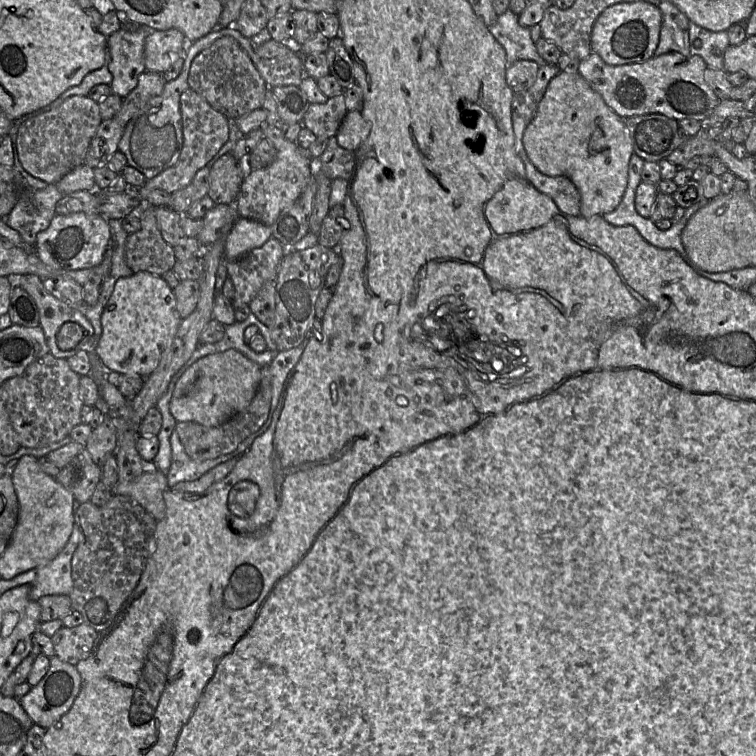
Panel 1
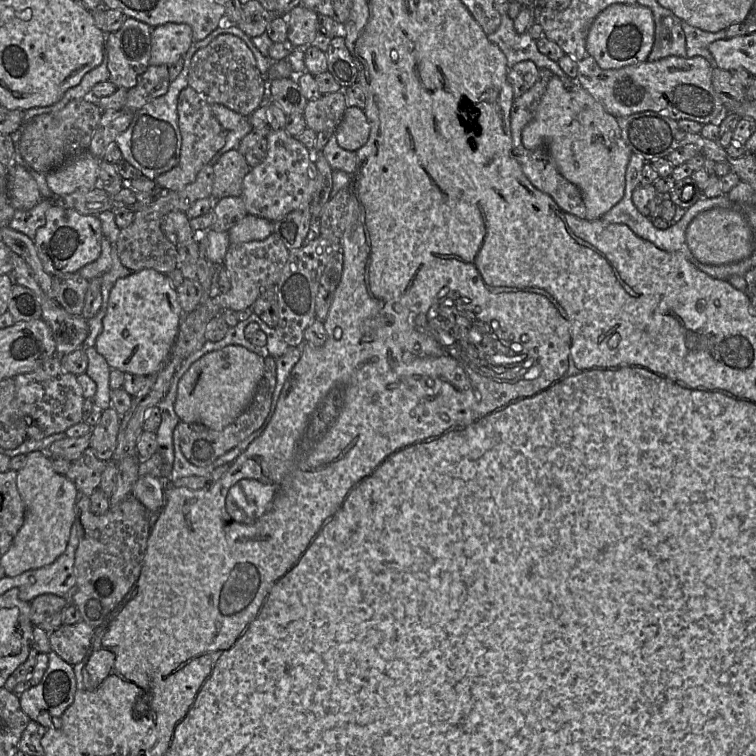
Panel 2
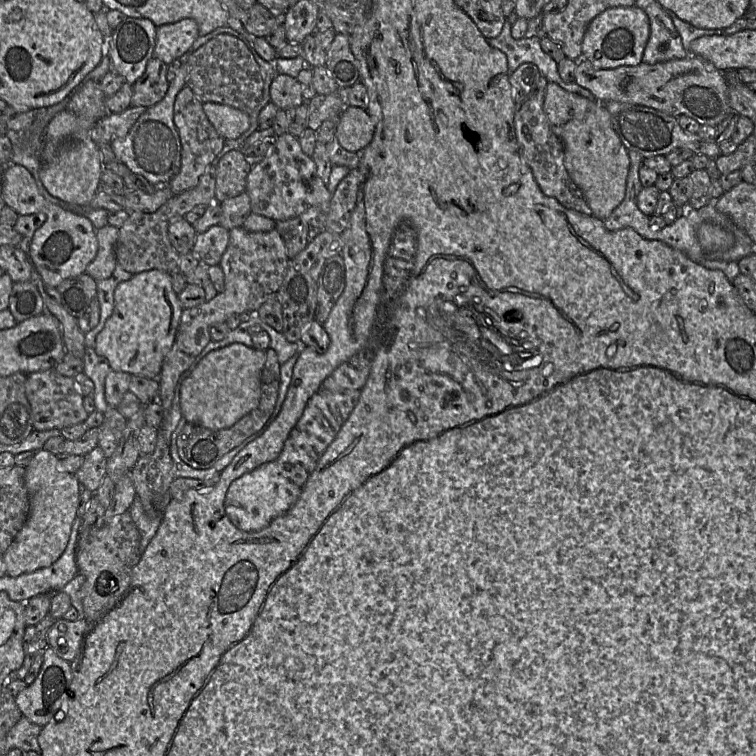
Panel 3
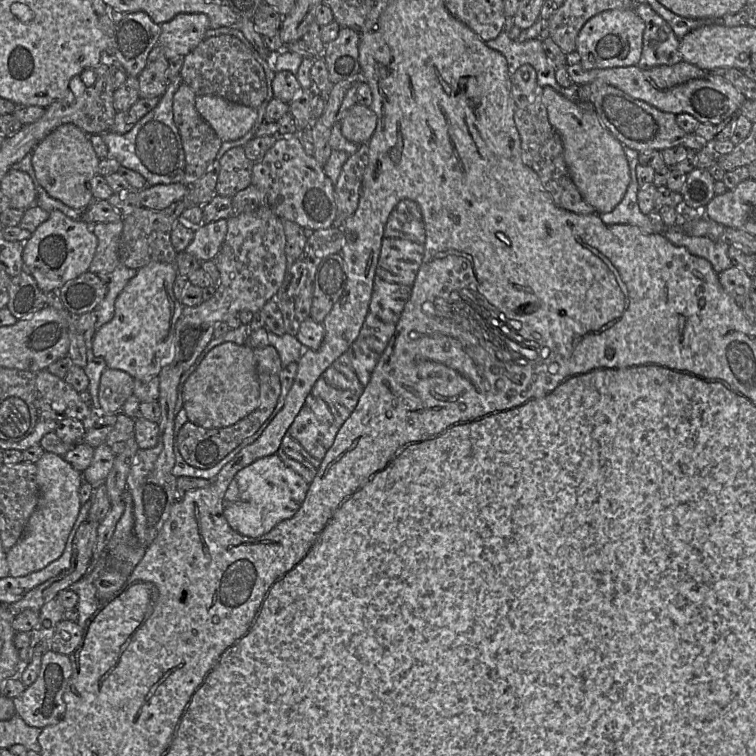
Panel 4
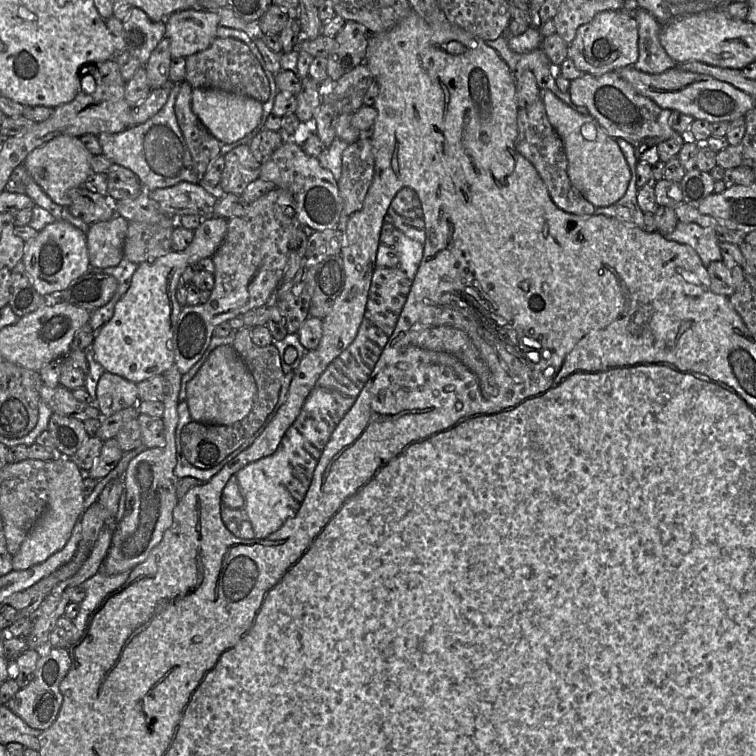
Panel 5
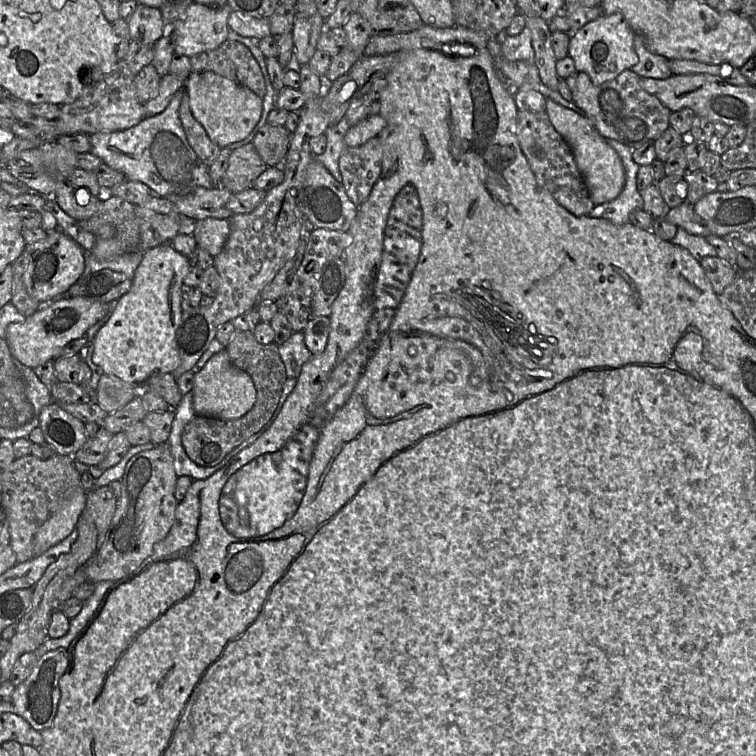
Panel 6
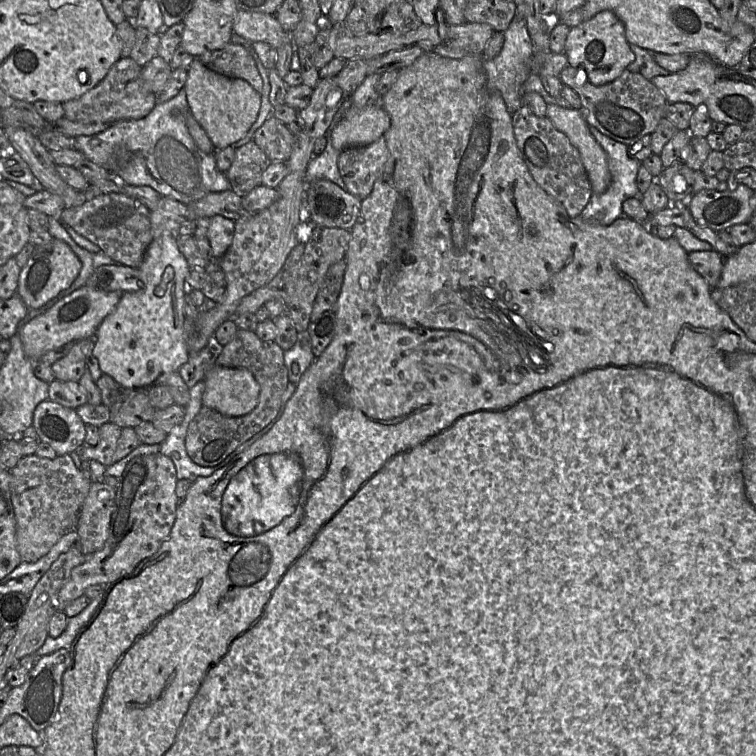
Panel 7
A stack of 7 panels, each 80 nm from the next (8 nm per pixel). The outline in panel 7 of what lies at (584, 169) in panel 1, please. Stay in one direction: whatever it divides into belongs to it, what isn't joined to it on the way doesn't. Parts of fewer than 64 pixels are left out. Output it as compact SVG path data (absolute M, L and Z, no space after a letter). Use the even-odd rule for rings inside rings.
M547 104L547 118L579 151L594 194L604 193L611 183L607 155L590 132L583 110Z

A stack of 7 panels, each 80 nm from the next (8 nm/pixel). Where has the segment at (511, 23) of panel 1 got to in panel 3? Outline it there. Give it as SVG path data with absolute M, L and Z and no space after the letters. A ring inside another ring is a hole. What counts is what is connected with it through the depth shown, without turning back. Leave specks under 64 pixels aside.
M506 17L501 33L496 38L487 39L491 47L499 49L506 55L510 74L523 63L533 63L548 82L556 83L568 92L596 101L589 90L575 82L567 83L561 79L558 73L558 63L542 50L540 38L533 36L514 39L511 36L511 28L512 25Z

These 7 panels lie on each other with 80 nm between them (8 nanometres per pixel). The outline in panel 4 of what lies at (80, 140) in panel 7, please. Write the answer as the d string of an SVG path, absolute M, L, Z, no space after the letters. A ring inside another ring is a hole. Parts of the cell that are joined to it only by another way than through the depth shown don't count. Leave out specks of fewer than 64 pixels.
M181 75L170 80L158 105L138 121L129 132L118 134L107 131L103 134L104 142L108 147L108 158L116 159L121 166L141 174L149 186L183 182L185 153L173 115L174 95L182 82Z

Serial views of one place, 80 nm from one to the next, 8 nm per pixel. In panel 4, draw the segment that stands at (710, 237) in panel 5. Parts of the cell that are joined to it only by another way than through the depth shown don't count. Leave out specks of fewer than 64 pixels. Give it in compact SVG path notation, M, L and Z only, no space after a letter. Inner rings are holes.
M677 224L666 228L664 236L674 245L685 247L691 254L706 259L716 273L720 273L733 266L727 253L730 244L725 241L689 236L682 232Z

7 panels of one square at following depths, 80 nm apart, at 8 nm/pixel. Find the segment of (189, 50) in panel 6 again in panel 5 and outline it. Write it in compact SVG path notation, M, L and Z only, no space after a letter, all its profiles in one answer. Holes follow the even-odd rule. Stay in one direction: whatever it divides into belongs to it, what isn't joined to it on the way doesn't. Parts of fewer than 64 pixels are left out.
M181 10L171 14L165 20L165 37L170 41L170 53L172 58L187 58L197 52L207 49L217 38L219 27L219 15L216 10Z

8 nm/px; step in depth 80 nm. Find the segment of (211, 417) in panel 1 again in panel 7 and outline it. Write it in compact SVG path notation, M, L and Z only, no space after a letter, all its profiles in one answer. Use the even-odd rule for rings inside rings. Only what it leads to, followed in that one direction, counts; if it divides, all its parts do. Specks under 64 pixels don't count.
M214 365L205 375L204 383L203 406L225 416L246 415L258 403L260 386L245 368Z

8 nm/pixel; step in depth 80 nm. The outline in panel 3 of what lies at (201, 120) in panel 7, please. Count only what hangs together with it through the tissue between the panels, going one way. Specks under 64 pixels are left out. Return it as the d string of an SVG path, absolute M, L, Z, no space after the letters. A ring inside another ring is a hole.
M205 102L203 111L225 140L237 139L250 127L250 115L234 107Z

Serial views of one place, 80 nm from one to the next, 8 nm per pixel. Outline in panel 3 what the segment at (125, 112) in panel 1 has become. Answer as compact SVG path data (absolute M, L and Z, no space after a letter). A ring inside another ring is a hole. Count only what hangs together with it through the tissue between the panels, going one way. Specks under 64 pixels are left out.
M153 56L148 61L144 74L133 85L131 107L152 107L160 102L169 87L167 71L168 65Z

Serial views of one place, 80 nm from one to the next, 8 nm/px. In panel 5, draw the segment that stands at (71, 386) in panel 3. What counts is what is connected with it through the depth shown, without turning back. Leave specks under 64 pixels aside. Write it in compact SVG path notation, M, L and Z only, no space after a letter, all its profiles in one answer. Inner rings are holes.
M43 384L39 395L40 400L55 414L72 417L82 422L91 418L102 418L100 410L94 404L78 401L72 395L72 391L62 385L51 388Z

